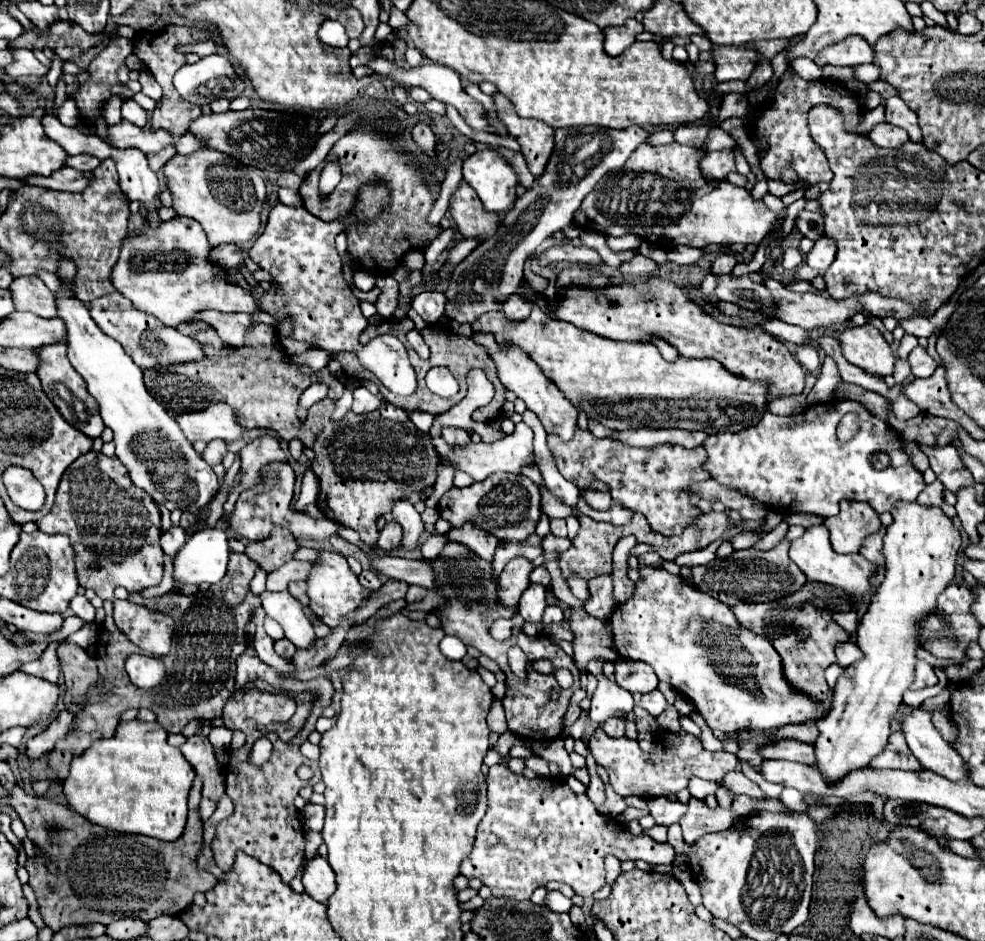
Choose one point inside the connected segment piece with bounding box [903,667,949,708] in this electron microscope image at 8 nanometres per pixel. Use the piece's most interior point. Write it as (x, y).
(914, 699)

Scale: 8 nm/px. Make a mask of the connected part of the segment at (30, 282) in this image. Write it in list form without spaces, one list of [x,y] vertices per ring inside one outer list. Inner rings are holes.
[[[36,275],[18,277],[8,289],[16,311],[30,311],[38,317],[56,317],[54,293]]]

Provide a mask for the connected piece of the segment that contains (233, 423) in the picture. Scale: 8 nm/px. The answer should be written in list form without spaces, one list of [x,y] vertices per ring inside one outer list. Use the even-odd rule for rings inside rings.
[[[216,403],[202,411],[178,413],[176,423],[180,425],[184,437],[190,443],[194,443],[194,441],[210,443],[212,439],[238,441],[244,433],[244,429],[240,427],[240,423],[236,421],[236,417],[232,413],[232,409],[226,403]]]

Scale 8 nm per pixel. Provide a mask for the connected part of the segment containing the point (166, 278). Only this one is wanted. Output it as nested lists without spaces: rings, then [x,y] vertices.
[[[174,217],[156,229],[144,225],[142,229],[136,229],[134,237],[122,241],[120,259],[114,265],[110,279],[116,291],[128,297],[136,309],[154,315],[170,327],[188,323],[204,309],[216,309],[220,313],[254,313],[254,295],[242,287],[230,285],[224,279],[224,269],[206,261],[210,249],[212,247],[206,243],[206,233],[200,223],[188,217]]]

